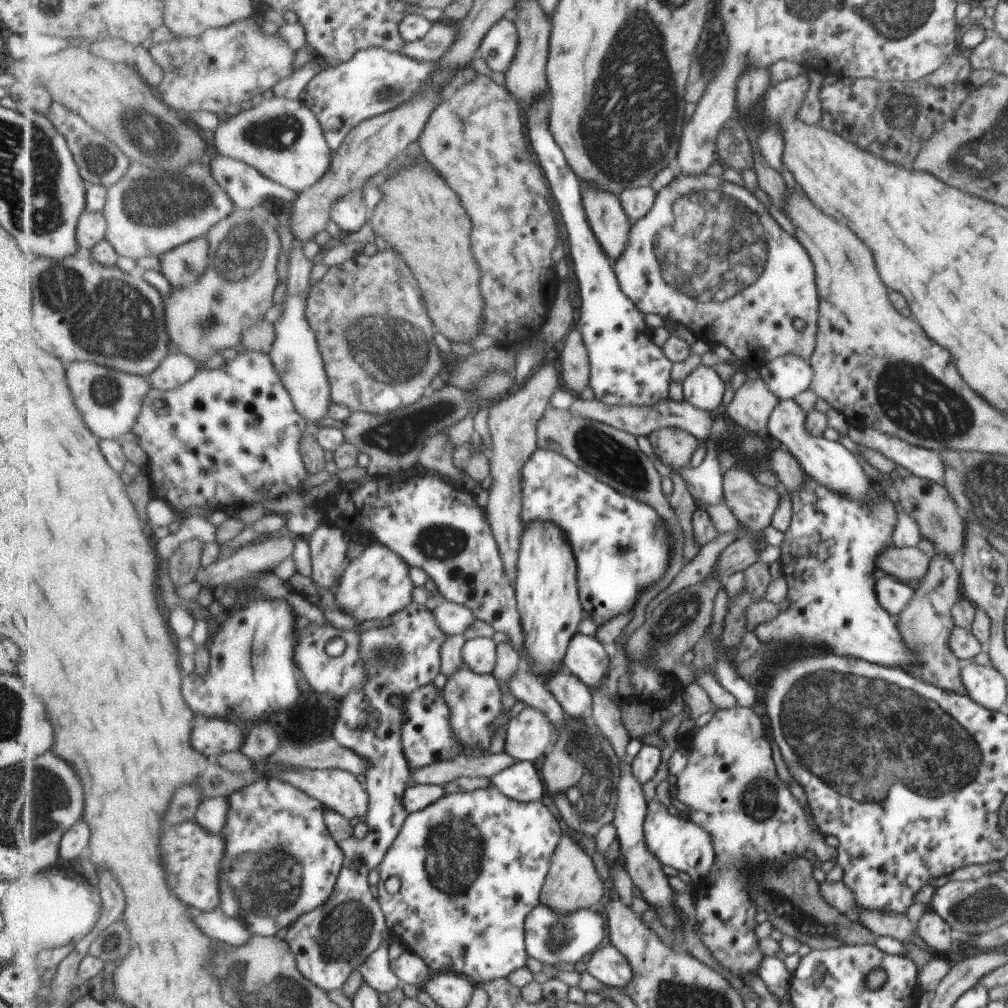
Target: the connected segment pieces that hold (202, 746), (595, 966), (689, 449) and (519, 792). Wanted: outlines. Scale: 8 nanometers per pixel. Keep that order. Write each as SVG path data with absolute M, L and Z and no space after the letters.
M223 717L203 718L195 726L193 746L205 756L211 754L219 757L220 754L236 751L242 748L246 736L239 724Z
M613 944L595 951L588 959L588 970L607 986L625 990L633 980L634 970L627 957Z
M662 428L652 432L649 442L656 458L675 470L689 465L689 459L701 443L694 435L678 428Z
M519 761L503 772L492 776L493 786L499 788L509 798L530 803L540 801L545 794L544 782L531 761Z

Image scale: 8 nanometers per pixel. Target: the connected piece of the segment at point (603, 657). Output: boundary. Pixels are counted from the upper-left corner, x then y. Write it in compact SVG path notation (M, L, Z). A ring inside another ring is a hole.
M577 633L568 646L564 665L593 692L604 688L609 670L609 654L597 638Z

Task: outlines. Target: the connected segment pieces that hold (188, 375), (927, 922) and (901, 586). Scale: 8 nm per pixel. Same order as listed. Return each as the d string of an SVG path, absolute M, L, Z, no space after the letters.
M172 350L151 376L151 386L162 391L176 389L189 382L198 373L199 367L200 365L193 357Z
M935 911L924 912L915 924L915 932L929 948L936 952L948 952L951 946L950 926Z
M883 575L876 583L878 602L893 618L910 601L914 590L903 581Z

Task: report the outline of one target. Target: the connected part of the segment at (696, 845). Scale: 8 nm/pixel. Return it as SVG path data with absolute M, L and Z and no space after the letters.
M654 798L648 804L644 833L648 849L659 858L664 866L669 865L678 871L686 872L693 886L700 878L708 876L714 863L714 848L712 838L703 827L679 815L671 816L667 808Z

